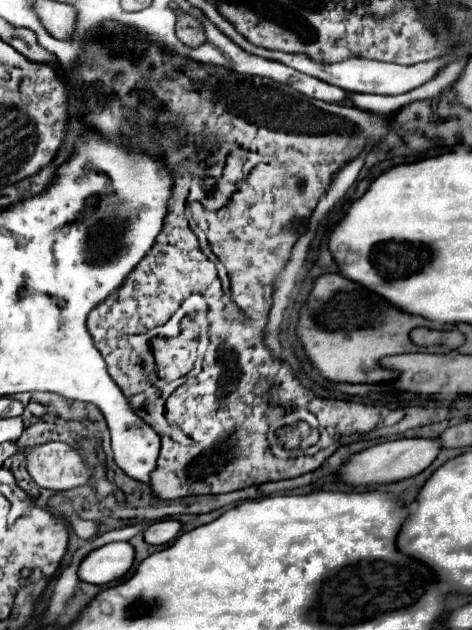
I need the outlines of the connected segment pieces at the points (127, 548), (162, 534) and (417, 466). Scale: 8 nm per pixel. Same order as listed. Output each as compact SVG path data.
M112 542L90 552L80 564L80 580L90 584L110 584L126 576L134 564L134 546L130 542Z
M160 520L160 522L154 522L148 526L148 530L144 532L144 540L154 546L168 544L178 536L180 528L182 528L182 524L178 520Z
M412 438L412 440L394 440L394 442L384 442L378 446L372 446L364 452L354 454L340 470L340 476L344 482L348 484L386 484L386 482L396 482L396 480L404 480L410 476L420 474L422 470L426 470L436 456L442 450L442 442L438 438Z

